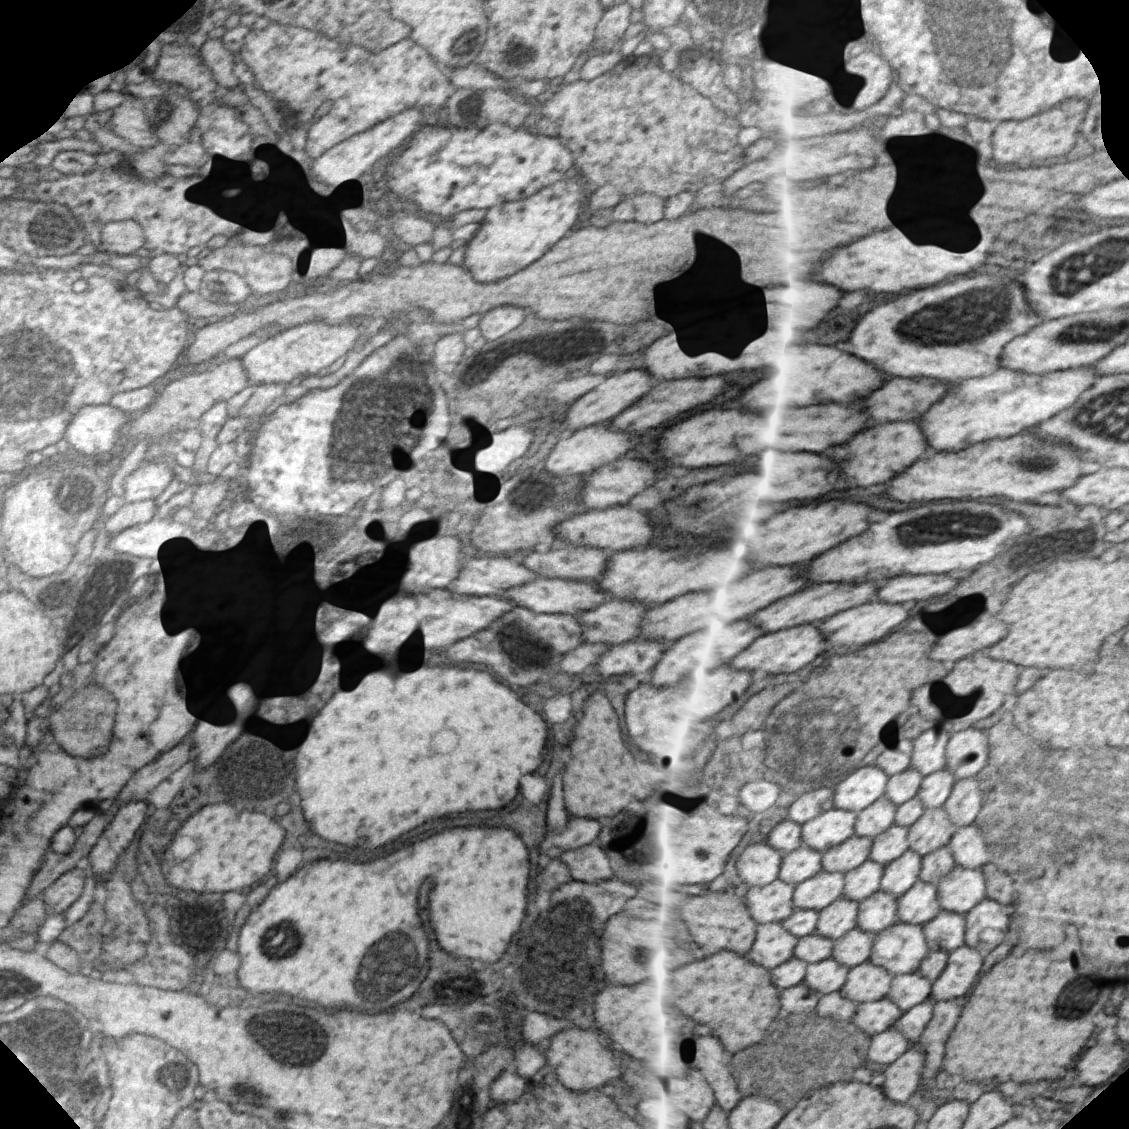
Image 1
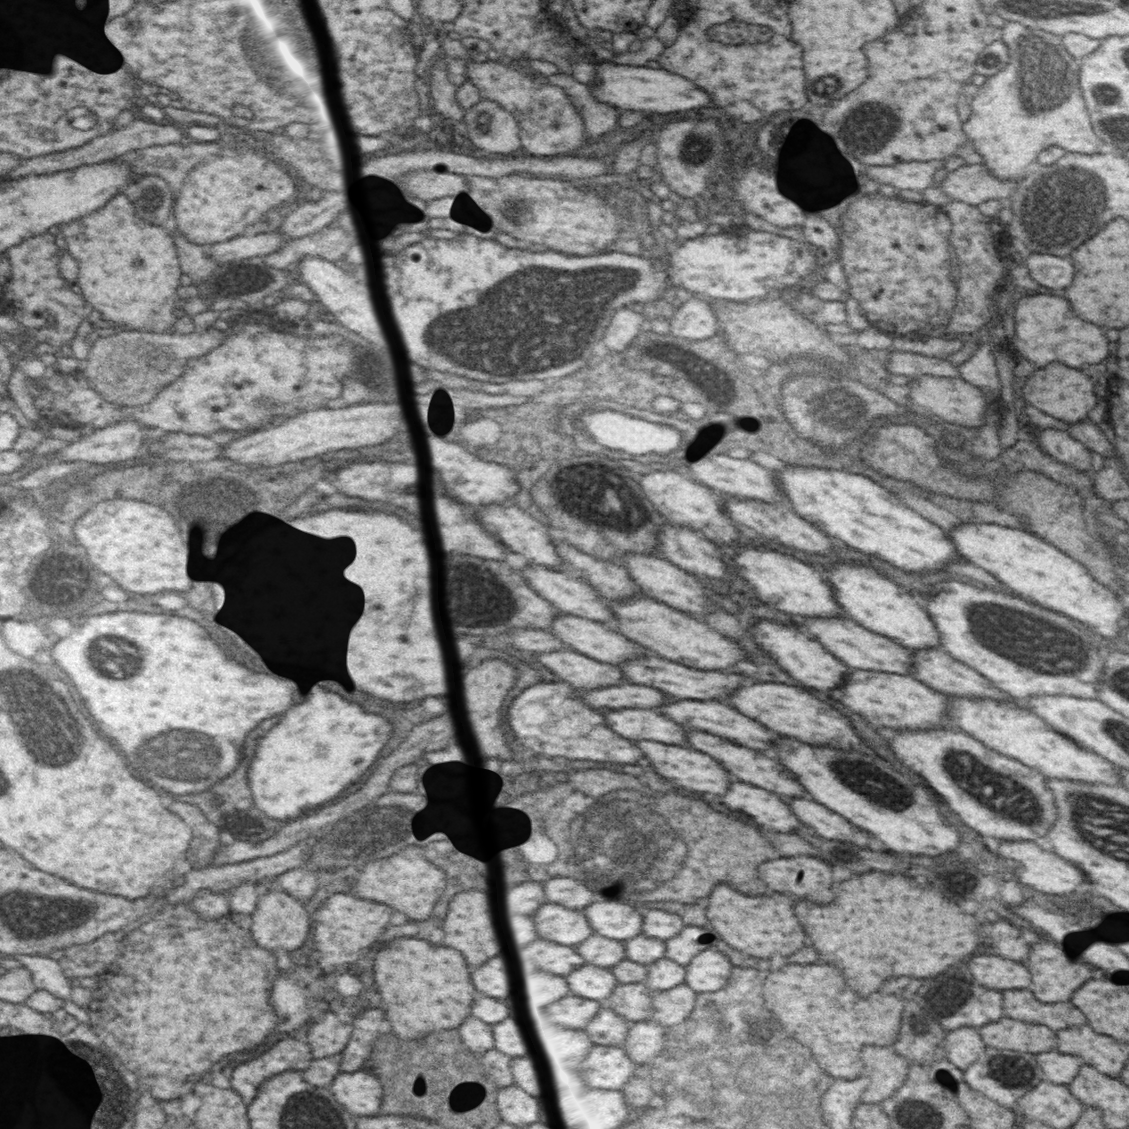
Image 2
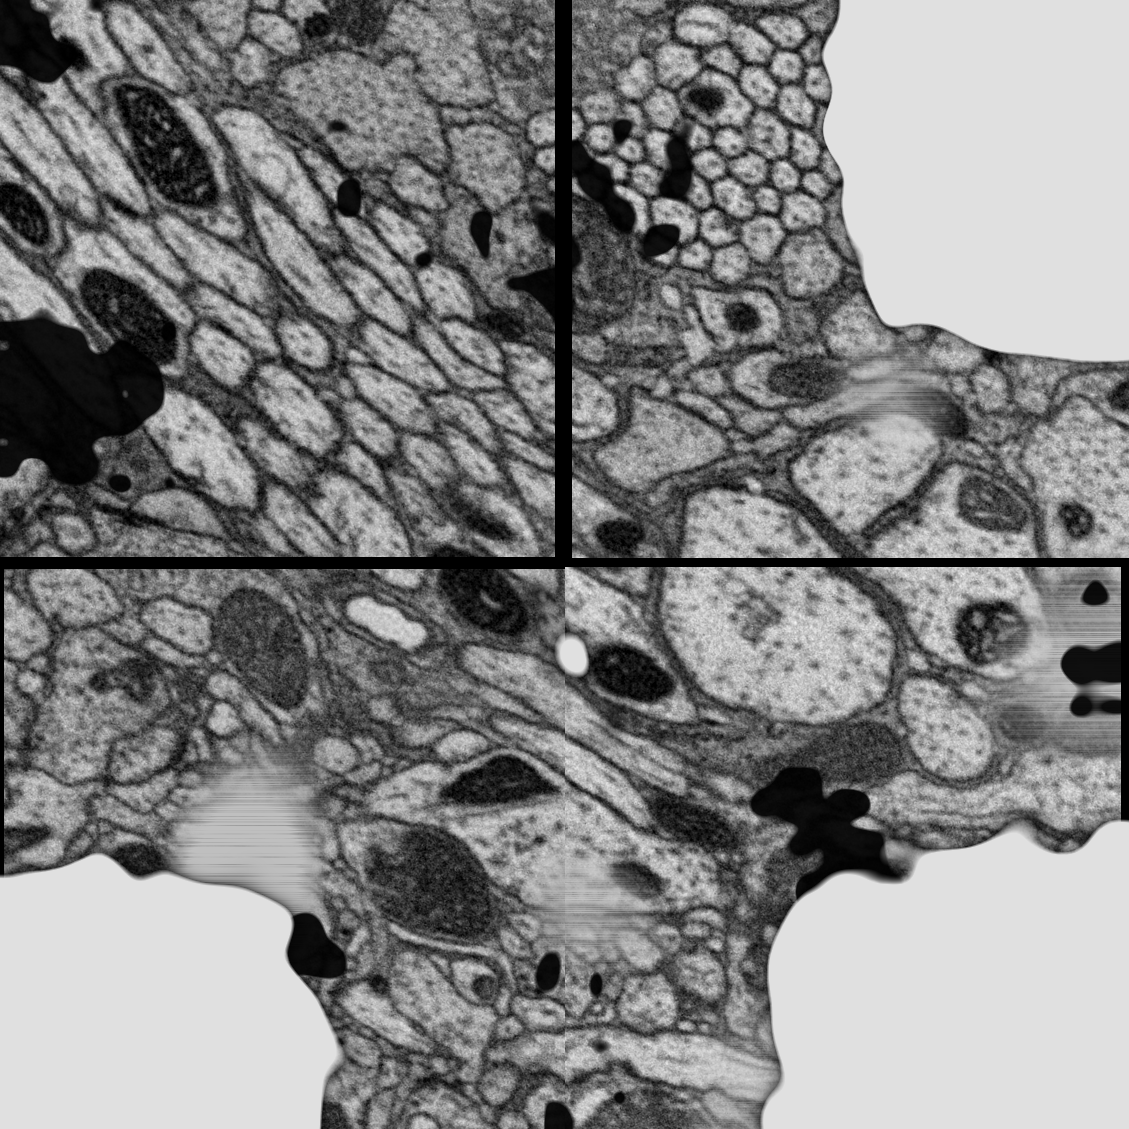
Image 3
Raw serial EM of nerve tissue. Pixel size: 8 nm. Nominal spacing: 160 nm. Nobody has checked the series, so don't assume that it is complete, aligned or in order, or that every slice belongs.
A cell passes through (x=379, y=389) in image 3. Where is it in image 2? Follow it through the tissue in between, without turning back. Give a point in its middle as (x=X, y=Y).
(x=651, y=623)

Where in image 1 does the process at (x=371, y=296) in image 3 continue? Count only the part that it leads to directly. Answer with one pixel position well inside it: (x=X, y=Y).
(x=757, y=592)

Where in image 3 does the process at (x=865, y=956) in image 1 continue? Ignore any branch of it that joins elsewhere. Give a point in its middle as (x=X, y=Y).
(x=768, y=135)

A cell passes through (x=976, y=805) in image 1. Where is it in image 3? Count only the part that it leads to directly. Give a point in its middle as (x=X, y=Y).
(x=602, y=104)

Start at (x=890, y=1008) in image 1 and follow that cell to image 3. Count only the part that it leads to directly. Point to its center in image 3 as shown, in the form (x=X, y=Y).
(x=820, y=82)

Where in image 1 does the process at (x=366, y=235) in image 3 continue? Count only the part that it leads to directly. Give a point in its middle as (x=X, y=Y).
(x=815, y=604)

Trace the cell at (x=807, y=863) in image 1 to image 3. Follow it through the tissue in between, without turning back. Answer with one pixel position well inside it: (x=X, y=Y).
(x=715, y=228)

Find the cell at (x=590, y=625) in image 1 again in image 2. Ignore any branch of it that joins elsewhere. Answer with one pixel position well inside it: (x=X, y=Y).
(x=598, y=640)

